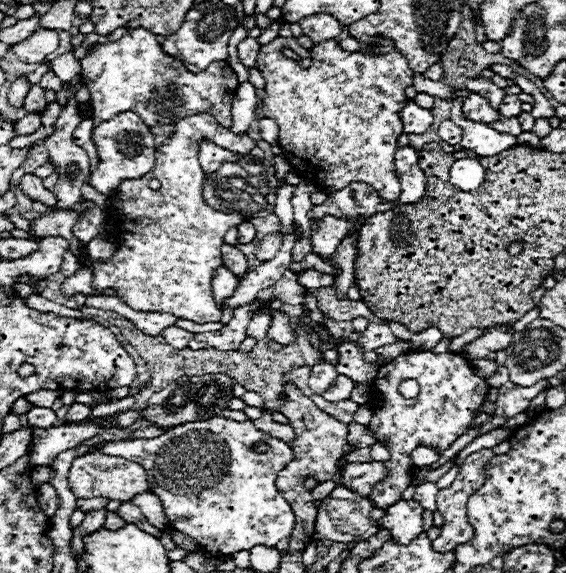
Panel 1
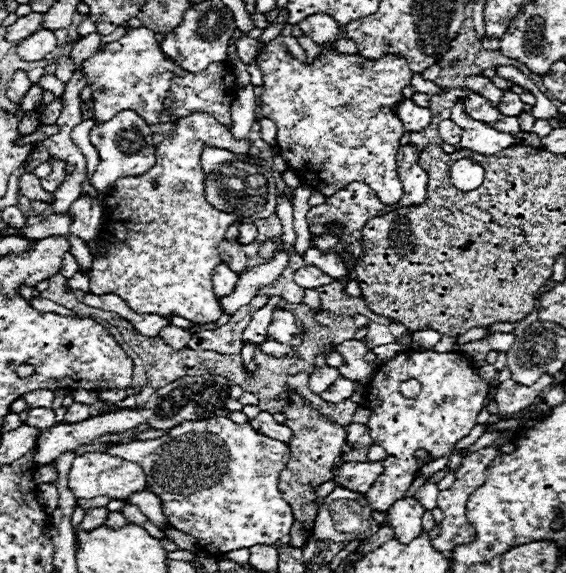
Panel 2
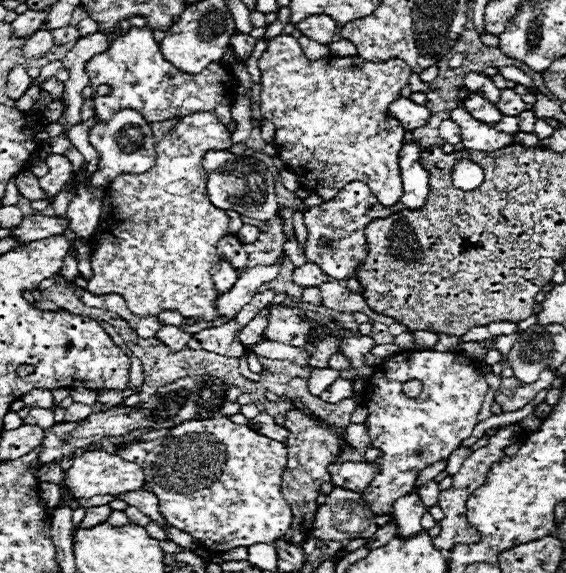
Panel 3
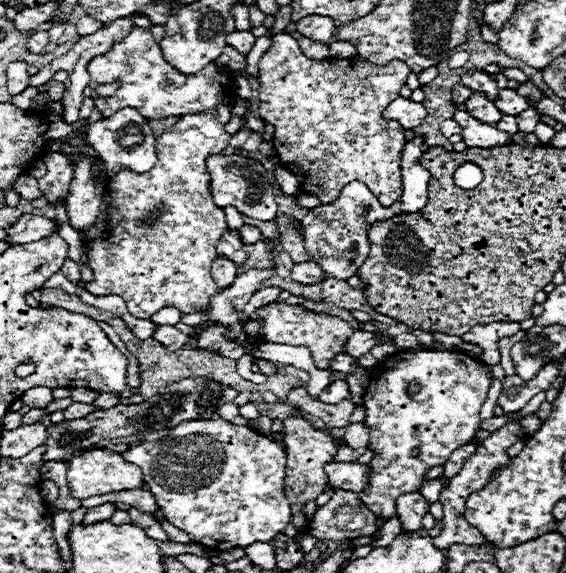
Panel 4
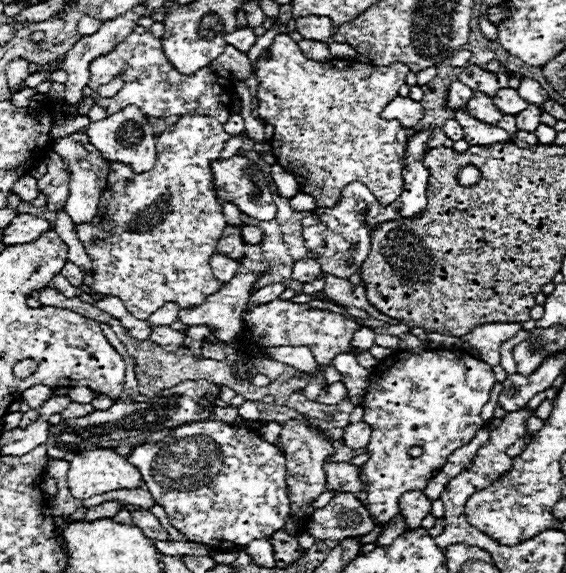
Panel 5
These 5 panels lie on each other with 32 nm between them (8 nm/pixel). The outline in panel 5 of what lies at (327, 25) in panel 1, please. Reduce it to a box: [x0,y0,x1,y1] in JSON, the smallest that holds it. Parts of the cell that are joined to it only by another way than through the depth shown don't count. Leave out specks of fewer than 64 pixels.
[296,18,332,42]

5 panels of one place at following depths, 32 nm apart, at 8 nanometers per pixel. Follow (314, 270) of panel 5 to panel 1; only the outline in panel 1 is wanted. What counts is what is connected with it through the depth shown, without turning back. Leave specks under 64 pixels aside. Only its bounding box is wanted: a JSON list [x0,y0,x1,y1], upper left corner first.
[296,270,334,290]

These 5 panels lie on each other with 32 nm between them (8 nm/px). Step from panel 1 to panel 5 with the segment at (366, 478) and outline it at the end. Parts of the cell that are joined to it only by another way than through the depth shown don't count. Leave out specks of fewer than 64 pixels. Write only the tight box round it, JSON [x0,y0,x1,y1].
[324,462,362,494]

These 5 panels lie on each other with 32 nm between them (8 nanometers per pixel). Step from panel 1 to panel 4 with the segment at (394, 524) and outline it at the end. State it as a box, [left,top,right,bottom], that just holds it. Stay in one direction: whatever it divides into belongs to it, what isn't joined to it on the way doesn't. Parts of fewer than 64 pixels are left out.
[396,492,430,532]

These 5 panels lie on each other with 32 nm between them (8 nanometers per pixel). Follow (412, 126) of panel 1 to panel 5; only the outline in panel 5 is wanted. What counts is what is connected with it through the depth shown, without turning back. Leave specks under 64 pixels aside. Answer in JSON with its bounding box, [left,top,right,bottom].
[382,96,424,128]

